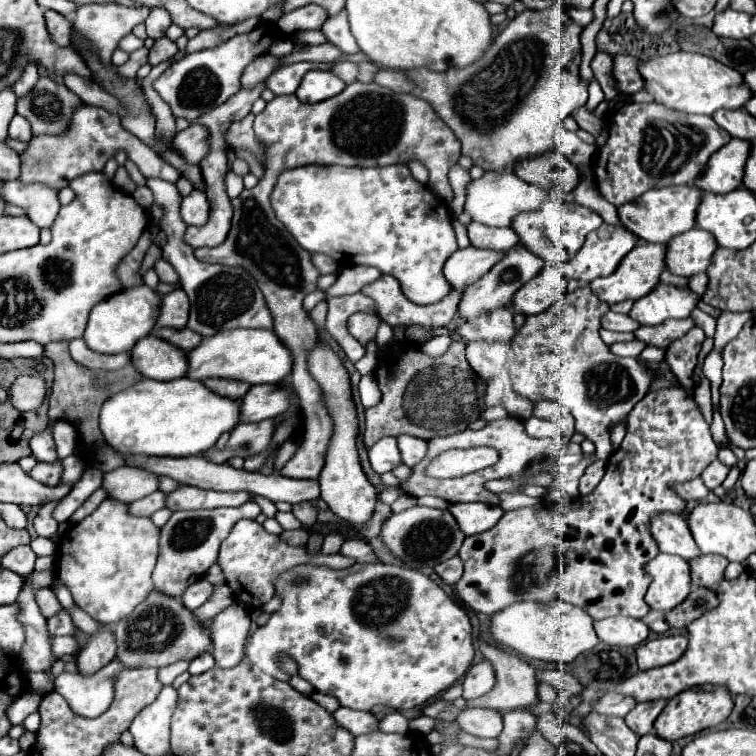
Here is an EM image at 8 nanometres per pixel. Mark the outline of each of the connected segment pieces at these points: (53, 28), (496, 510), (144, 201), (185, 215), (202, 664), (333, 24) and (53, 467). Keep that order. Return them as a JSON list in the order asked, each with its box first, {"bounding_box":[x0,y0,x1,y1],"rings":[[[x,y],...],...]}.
[{"bounding_box":[44,10,72,48],"rings":[[[46,10],[44,18],[46,18],[46,28],[48,28],[52,42],[62,46],[62,48],[70,46],[70,26],[72,26],[72,22],[66,16],[62,16],[54,10]]]},{"bounding_box":[448,502,504,536],"rings":[[[482,502],[450,504],[448,510],[454,514],[460,530],[462,530],[466,536],[486,532],[486,530],[492,528],[492,526],[500,520],[500,516],[504,514],[504,510],[502,510],[500,506],[482,504]]]},{"bounding_box":[132,186,154,208],"rings":[[[138,186],[132,196],[136,198],[136,202],[138,202],[142,208],[150,208],[150,206],[154,204],[154,194],[150,192],[148,186]]]},{"bounding_box":[180,190,208,226],"rings":[[[192,190],[190,196],[186,196],[182,200],[180,206],[180,216],[186,224],[194,224],[194,226],[202,226],[208,220],[208,200],[206,194]]]},{"bounding_box":[190,652,214,674],"rings":[[[202,652],[202,656],[196,656],[190,662],[190,674],[202,674],[202,672],[206,672],[210,668],[214,668],[214,658],[208,652]]]},{"bounding_box":[322,10,360,54],"rings":[[[342,10],[338,16],[328,18],[326,24],[322,26],[322,32],[326,34],[326,38],[328,38],[334,46],[342,48],[344,54],[358,54],[358,52],[360,52],[354,36],[352,36],[352,32],[350,32],[348,18],[346,18],[346,12],[344,12],[344,10]]]},{"bounding_box":[28,462,62,486],"rings":[[[38,462],[30,472],[28,476],[32,476],[34,480],[46,484],[46,486],[56,486],[60,482],[60,474],[62,474],[62,464],[56,462],[56,464],[42,464]]]}]

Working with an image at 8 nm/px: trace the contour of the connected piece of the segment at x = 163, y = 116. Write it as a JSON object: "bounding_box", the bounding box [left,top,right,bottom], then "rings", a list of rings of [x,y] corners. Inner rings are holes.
{"bounding_box":[142,61,176,136],"rings":[[[170,61],[162,62],[151,68],[150,74],[142,81],[144,93],[156,114],[156,130],[160,136],[174,136],[176,126],[174,126],[174,116],[170,112],[170,106],[162,102],[159,94],[152,88],[152,82],[158,78],[171,65]]]}

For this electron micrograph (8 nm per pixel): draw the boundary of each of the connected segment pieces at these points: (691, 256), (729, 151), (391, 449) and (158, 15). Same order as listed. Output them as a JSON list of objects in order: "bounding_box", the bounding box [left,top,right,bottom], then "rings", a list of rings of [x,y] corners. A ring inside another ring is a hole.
[{"bounding_box":[668,228,718,278],"rings":[[[700,228],[674,236],[668,242],[668,270],[686,278],[706,272],[716,248],[718,246],[714,244],[714,236],[710,236],[710,232],[702,232]]]},{"bounding_box":[694,138,750,194],"rings":[[[732,138],[726,146],[722,146],[714,156],[710,156],[710,164],[706,172],[694,182],[704,192],[724,194],[736,190],[744,180],[744,166],[750,154],[750,142],[740,138]]]},{"bounding_box":[368,438,402,474],"rings":[[[382,438],[382,440],[378,440],[370,448],[368,458],[370,458],[370,466],[374,468],[376,474],[392,472],[392,468],[396,468],[396,466],[402,464],[402,456],[398,452],[396,438]]]},{"bounding_box":[146,8,170,40],"rings":[[[152,8],[150,10],[150,16],[146,20],[146,30],[148,30],[148,36],[152,40],[158,40],[162,36],[166,36],[166,30],[170,26],[170,14],[164,10],[164,8]]]}]

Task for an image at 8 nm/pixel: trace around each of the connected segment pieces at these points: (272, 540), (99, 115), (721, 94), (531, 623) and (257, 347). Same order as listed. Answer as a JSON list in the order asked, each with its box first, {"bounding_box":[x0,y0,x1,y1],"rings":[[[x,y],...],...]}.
[{"bounding_box":[218,520,356,610],"rings":[[[240,520],[232,528],[230,536],[222,542],[218,564],[224,572],[228,588],[238,598],[238,602],[242,602],[250,610],[256,610],[274,596],[272,582],[278,574],[286,572],[288,568],[296,564],[318,564],[318,566],[322,564],[328,568],[350,568],[352,564],[356,564],[356,560],[340,552],[338,554],[322,554],[322,552],[310,554],[306,546],[290,546],[280,536],[268,534],[256,520]]]},{"bounding_box":[20,104,180,190],"rings":[[[82,104],[74,118],[70,120],[70,128],[62,132],[62,136],[32,136],[26,150],[20,154],[20,182],[24,184],[44,184],[48,188],[62,190],[70,184],[70,180],[88,174],[88,172],[102,172],[108,158],[116,152],[126,152],[126,156],[140,168],[146,178],[162,178],[168,182],[176,182],[180,178],[178,172],[170,164],[166,164],[160,156],[154,154],[144,142],[140,142],[134,134],[122,128],[120,118],[112,112],[106,112],[98,106]]]},{"bounding_box":[638,52,750,116],"rings":[[[674,52],[666,56],[654,56],[642,62],[638,70],[644,78],[644,90],[652,94],[654,102],[678,112],[712,116],[718,108],[742,108],[744,102],[750,98],[750,90],[742,82],[742,74],[738,74],[734,68],[726,68],[718,60],[708,58],[704,54]]]},{"bounding_box":[490,600,598,664],"rings":[[[526,600],[516,602],[492,616],[490,634],[500,646],[518,652],[524,658],[558,664],[568,664],[578,654],[592,650],[598,644],[598,636],[594,632],[594,618],[586,610],[562,600],[554,600],[550,604]]]},{"bounding_box":[188,328,292,384],"rings":[[[236,328],[204,338],[202,344],[188,354],[188,378],[230,378],[248,384],[280,384],[290,376],[292,364],[290,350],[278,340],[274,330]]]}]

